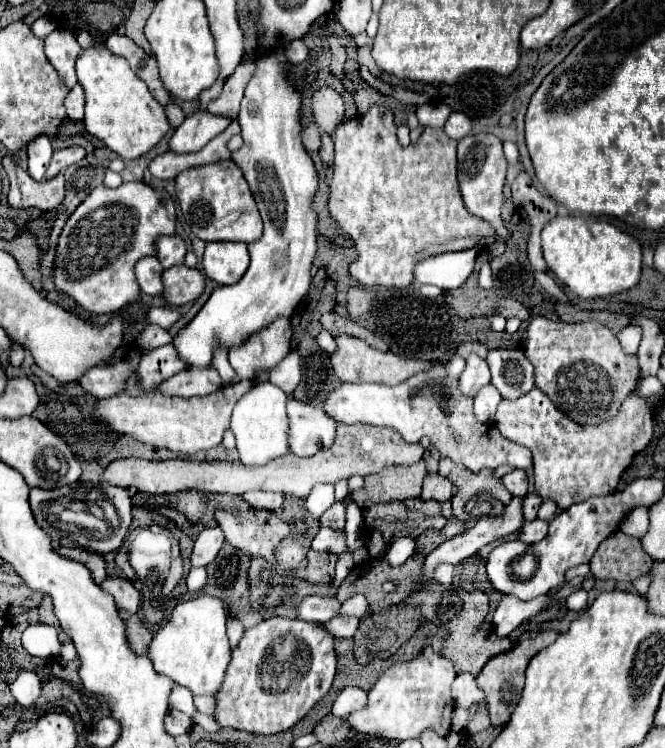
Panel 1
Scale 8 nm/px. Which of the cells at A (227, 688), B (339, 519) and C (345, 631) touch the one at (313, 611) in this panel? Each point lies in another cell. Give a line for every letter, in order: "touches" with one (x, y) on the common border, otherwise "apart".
A: touches (309, 621)
B: apart
C: touches (330, 620)

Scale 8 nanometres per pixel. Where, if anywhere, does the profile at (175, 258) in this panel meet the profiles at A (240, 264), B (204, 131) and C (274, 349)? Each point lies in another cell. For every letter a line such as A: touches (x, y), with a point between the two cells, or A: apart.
A: apart
B: apart
C: apart

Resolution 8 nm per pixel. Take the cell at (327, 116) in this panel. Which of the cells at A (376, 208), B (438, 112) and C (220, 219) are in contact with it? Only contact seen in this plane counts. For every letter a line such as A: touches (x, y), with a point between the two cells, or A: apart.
A: touches (337, 127)
B: apart
C: apart

